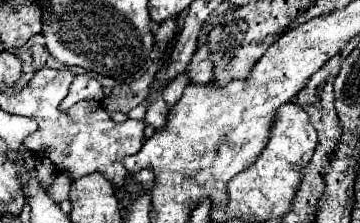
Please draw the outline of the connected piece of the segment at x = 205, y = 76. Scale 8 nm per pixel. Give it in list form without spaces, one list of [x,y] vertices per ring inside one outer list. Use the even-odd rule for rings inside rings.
[[[201,45],[199,51],[195,51],[189,67],[187,67],[187,75],[191,83],[209,83],[213,81],[213,61],[211,61],[211,51],[209,45]]]

